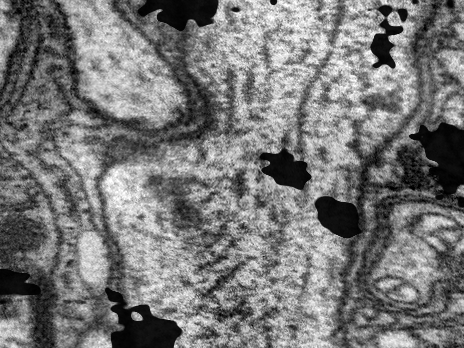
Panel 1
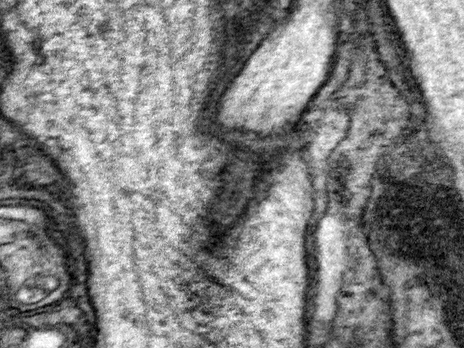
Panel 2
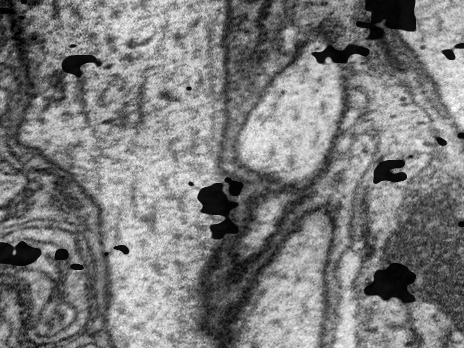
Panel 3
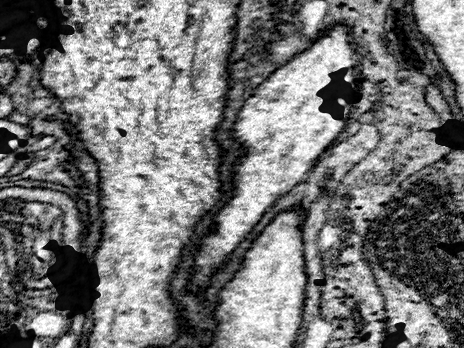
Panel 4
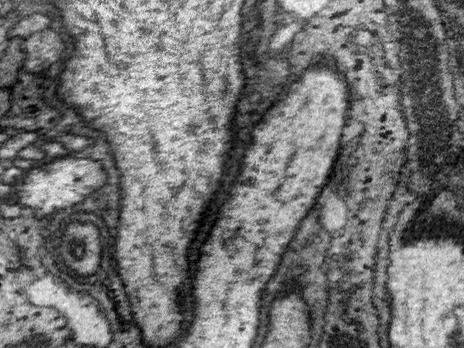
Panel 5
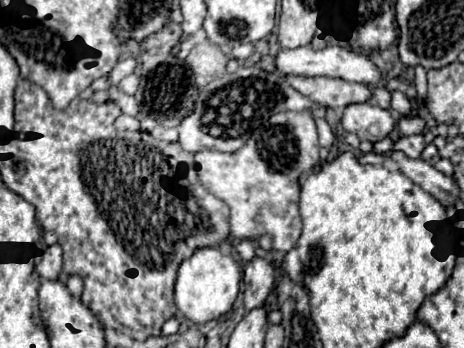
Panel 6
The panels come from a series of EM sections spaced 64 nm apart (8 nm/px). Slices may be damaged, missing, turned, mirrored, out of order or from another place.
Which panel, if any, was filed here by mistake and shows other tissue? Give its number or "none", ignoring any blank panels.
6

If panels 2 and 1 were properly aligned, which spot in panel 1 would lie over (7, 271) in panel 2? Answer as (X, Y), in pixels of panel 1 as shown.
(422, 267)

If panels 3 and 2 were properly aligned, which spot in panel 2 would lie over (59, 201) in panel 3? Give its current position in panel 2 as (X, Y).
(31, 179)

